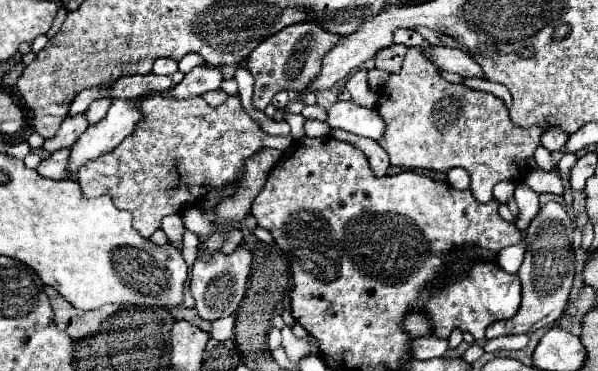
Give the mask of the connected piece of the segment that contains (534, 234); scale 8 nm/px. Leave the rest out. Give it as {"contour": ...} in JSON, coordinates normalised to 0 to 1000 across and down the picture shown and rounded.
{"contour":[[[916,544],[900,582],[886,598],[880,620],[880,690],[873,722],[866,728],[873,760],[873,814],[866,841],[849,863],[829,863],[813,884],[813,911],[833,911],[846,900],[890,900],[903,884],[920,884],[950,819],[957,755],[963,739],[960,668],[957,668],[960,615],[946,577],[946,561],[933,544]]]}

